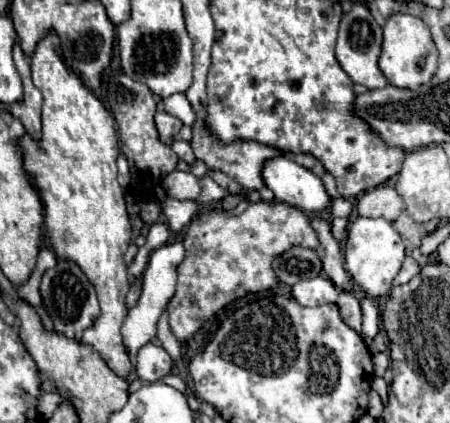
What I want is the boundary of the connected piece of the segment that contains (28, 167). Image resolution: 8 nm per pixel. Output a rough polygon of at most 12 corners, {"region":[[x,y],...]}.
{"region":[[54,30],[30,62],[42,136],[16,140],[54,252],[98,294],[114,374],[130,218],[114,118]]}

